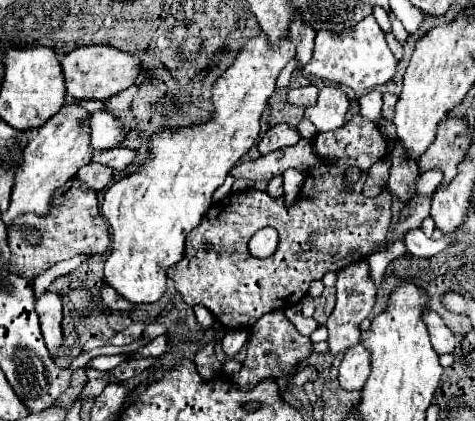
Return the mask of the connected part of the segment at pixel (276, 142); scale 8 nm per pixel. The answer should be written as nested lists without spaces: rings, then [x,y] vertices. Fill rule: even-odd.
[[[276,125],[276,127],[268,129],[266,135],[260,139],[258,151],[260,151],[260,155],[266,155],[266,153],[278,151],[282,147],[296,145],[296,141],[300,141],[300,137],[298,137],[298,133],[292,127],[288,127],[288,125]]]

